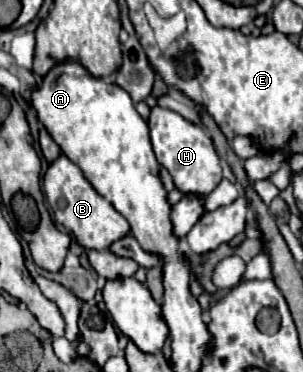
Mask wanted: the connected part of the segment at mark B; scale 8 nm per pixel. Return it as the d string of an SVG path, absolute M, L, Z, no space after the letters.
M60 154L46 170L44 180L42 180L42 190L48 200L50 210L54 220L64 226L68 232L72 232L78 240L80 246L84 248L94 248L94 250L106 250L110 248L112 242L120 240L130 232L130 224L122 214L114 210L110 202L106 202L94 188L92 184L84 178L82 170L68 160L64 154Z

